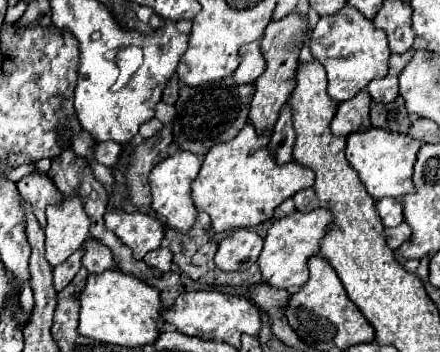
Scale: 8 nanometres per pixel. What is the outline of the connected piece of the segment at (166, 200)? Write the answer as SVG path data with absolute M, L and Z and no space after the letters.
M179 150L175 156L169 156L163 162L159 162L159 166L155 166L149 174L151 194L153 194L151 208L157 212L157 216L161 216L165 220L165 226L169 226L177 232L189 232L191 226L195 224L197 208L191 198L191 182L197 178L199 168L201 168L201 164L195 154Z

